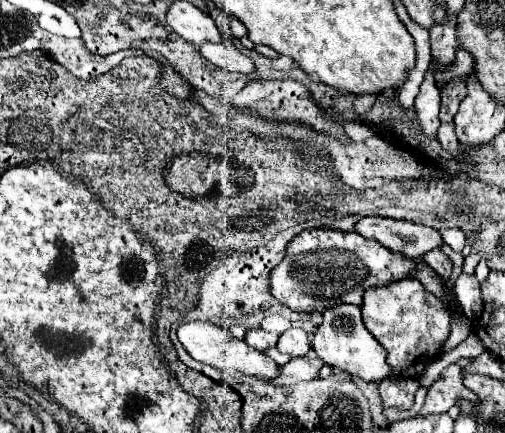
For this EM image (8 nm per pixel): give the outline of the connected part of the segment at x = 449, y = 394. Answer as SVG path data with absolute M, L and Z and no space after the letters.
M451 364L447 366L441 376L437 378L437 382L427 390L427 400L425 406L419 414L441 414L447 412L451 406L455 406L455 400L465 398L469 402L477 402L479 396L475 392L471 392L465 384L463 384L463 370L459 364Z

